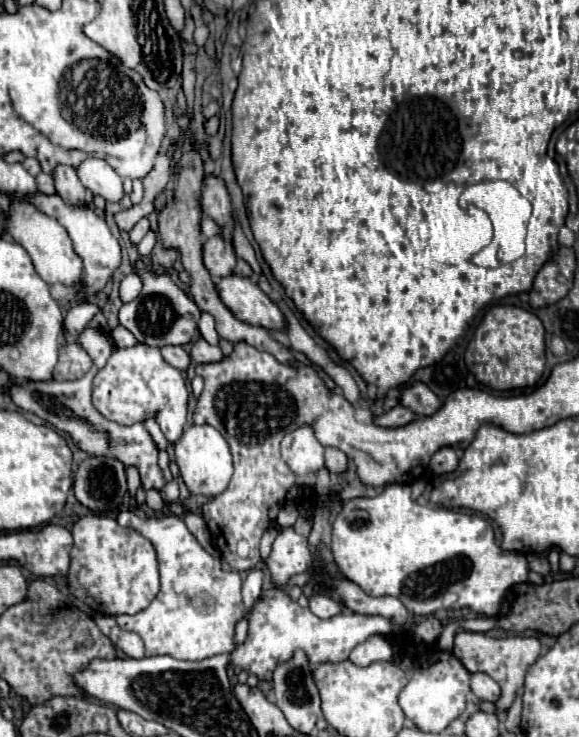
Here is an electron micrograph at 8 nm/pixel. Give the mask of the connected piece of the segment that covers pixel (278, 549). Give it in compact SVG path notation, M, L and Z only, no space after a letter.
M285 527L279 531L273 541L271 555L265 565L273 577L275 585L283 585L285 579L291 579L297 573L303 573L313 563L307 537L295 533L293 527Z

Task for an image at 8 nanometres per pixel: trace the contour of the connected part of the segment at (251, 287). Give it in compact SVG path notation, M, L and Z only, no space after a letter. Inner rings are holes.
M227 275L217 281L217 293L225 307L249 325L259 325L265 329L285 329L285 317L279 307L259 289L259 285L241 275Z

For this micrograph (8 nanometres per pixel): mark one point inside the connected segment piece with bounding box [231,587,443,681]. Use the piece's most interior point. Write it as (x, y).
(278, 626)

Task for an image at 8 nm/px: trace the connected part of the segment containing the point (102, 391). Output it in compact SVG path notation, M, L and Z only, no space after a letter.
M135 345L129 349L117 349L109 357L107 365L95 375L93 405L103 417L121 425L127 425L127 419L131 419L131 411L135 411L133 419L155 417L169 443L175 443L183 433L187 419L187 399L189 389L185 377L179 369L171 367L161 357L161 351L157 347Z

